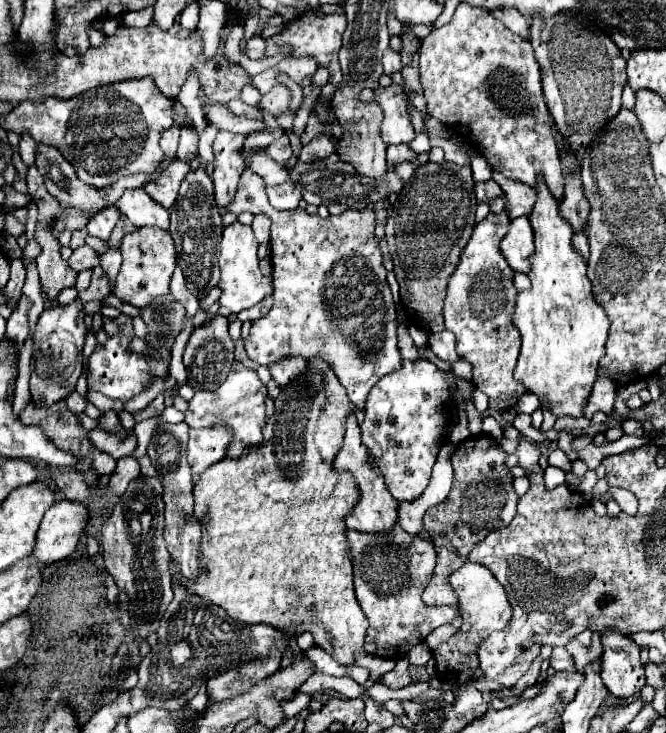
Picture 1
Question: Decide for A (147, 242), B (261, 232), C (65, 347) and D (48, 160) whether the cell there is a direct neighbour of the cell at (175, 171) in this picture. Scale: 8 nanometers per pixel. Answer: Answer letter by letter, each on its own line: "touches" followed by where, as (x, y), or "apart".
A: apart
B: apart
C: apart
D: touches (151, 180)

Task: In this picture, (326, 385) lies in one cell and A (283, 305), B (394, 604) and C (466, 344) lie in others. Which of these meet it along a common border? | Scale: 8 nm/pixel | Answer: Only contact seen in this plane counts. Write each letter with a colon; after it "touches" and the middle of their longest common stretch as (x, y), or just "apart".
A: touches (338, 379)
B: touches (354, 590)
C: apart

